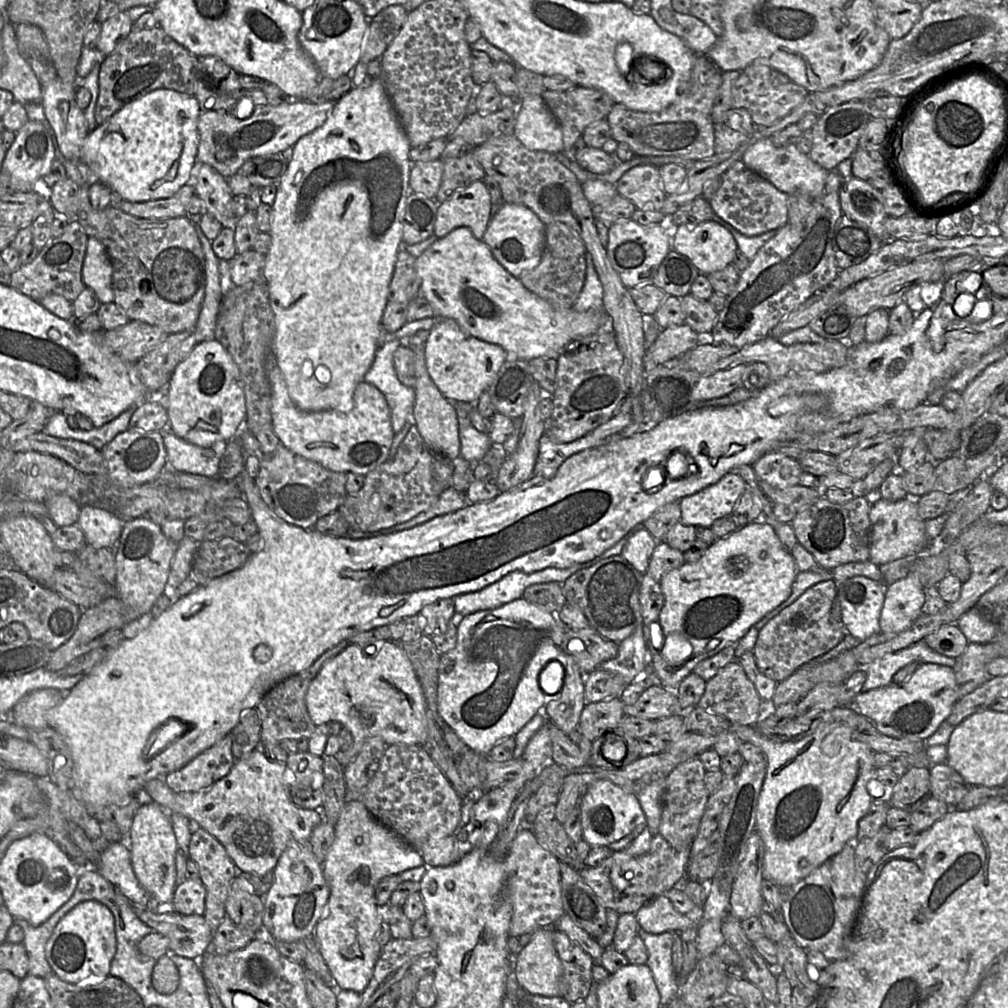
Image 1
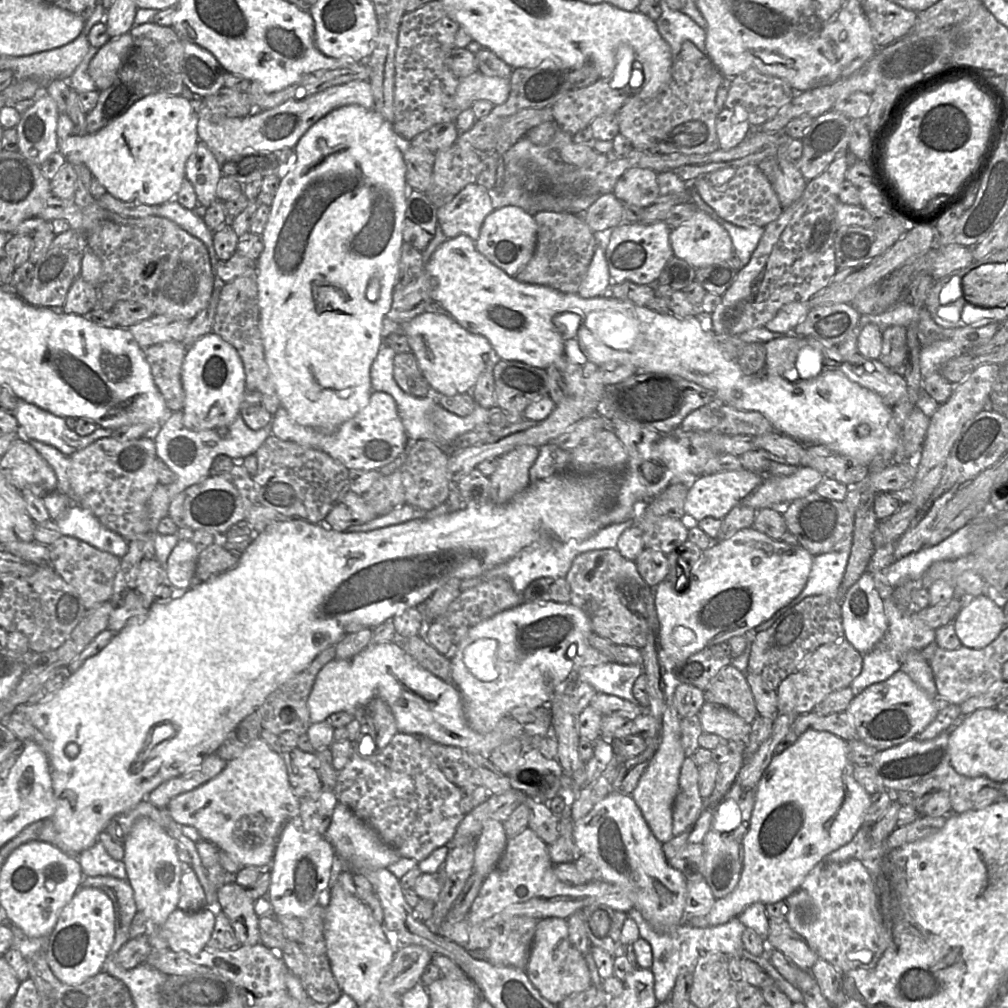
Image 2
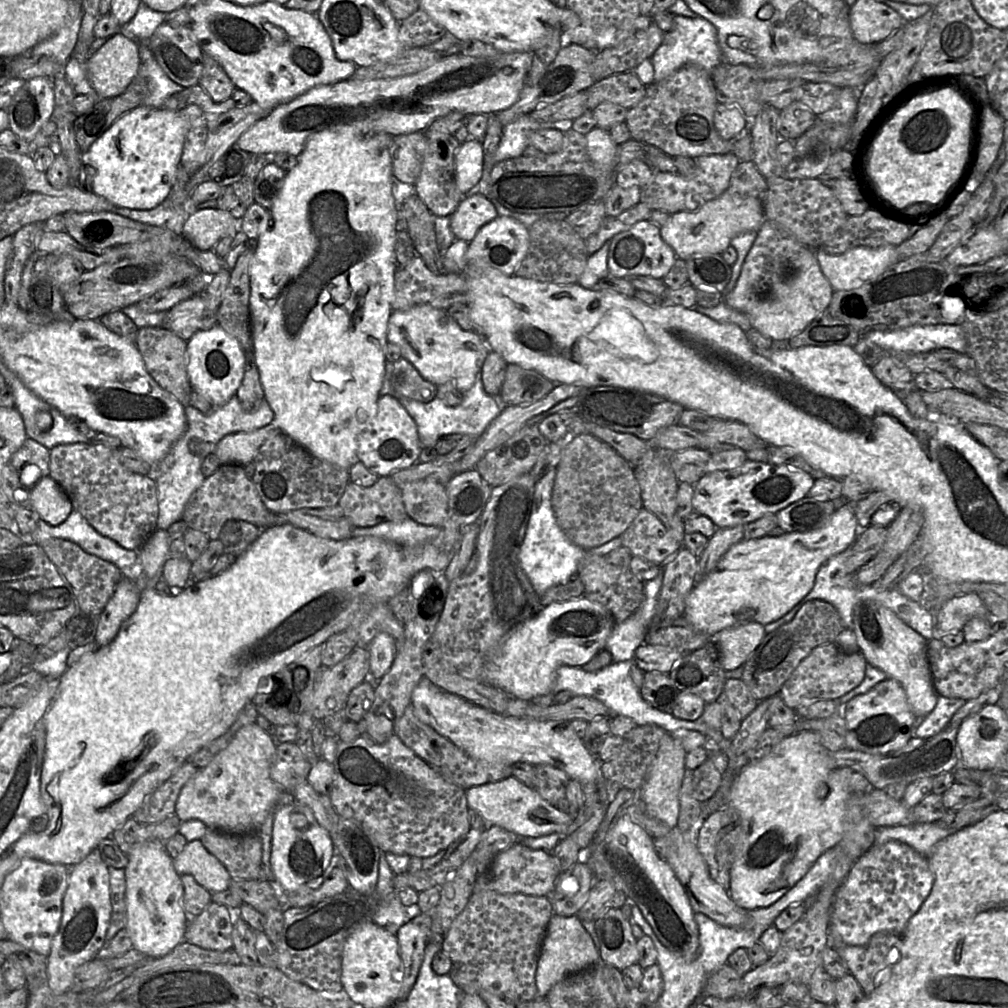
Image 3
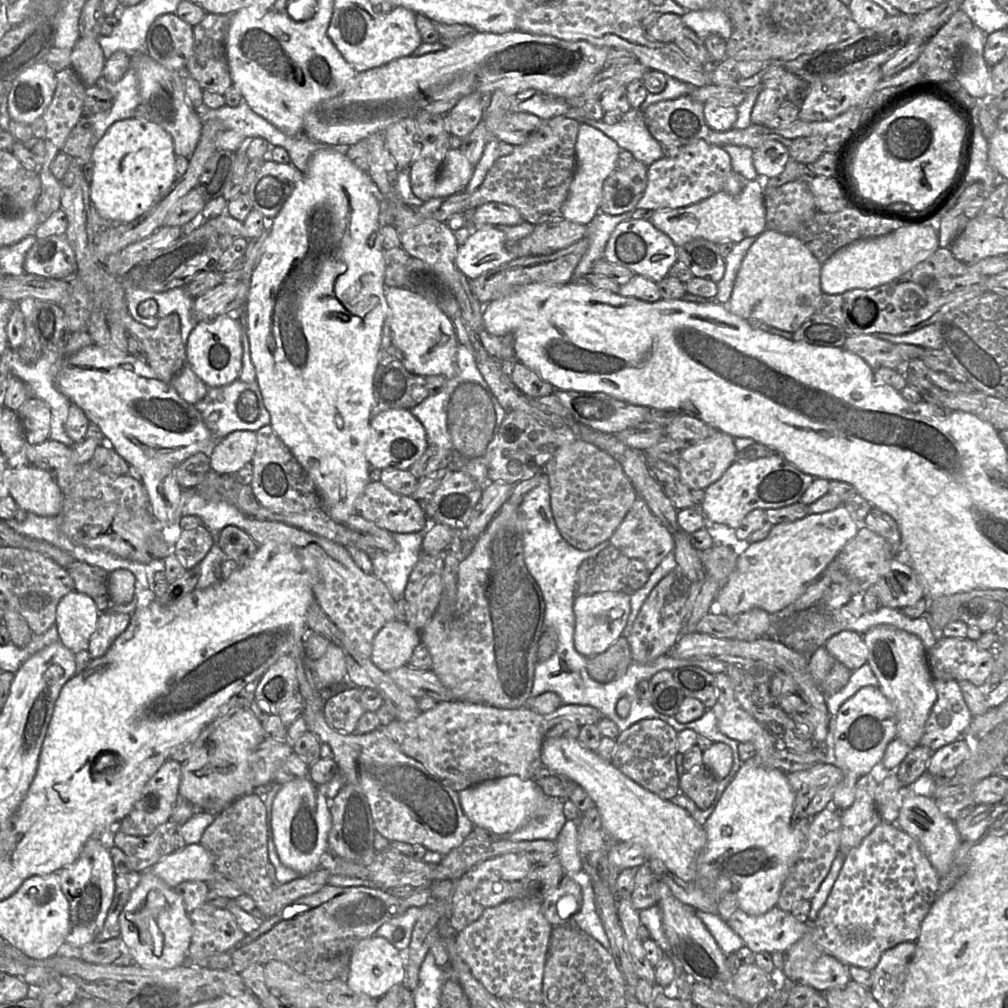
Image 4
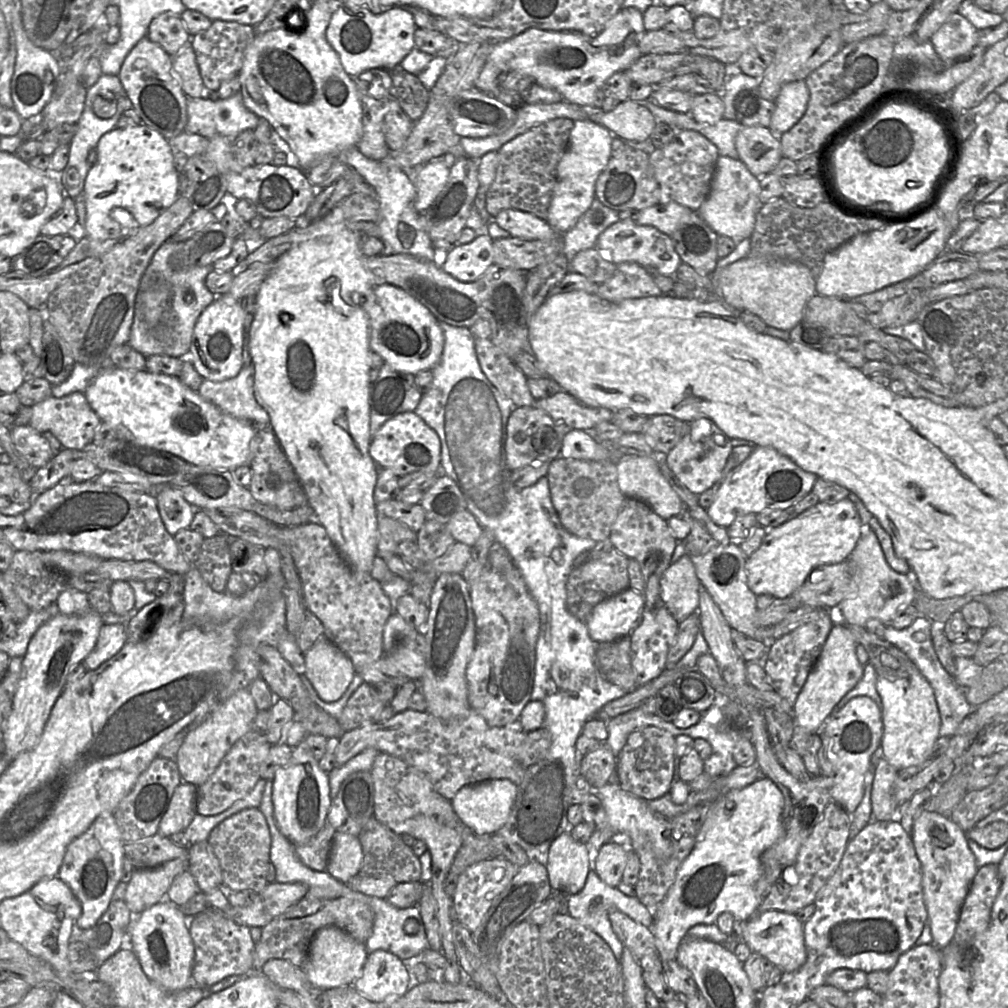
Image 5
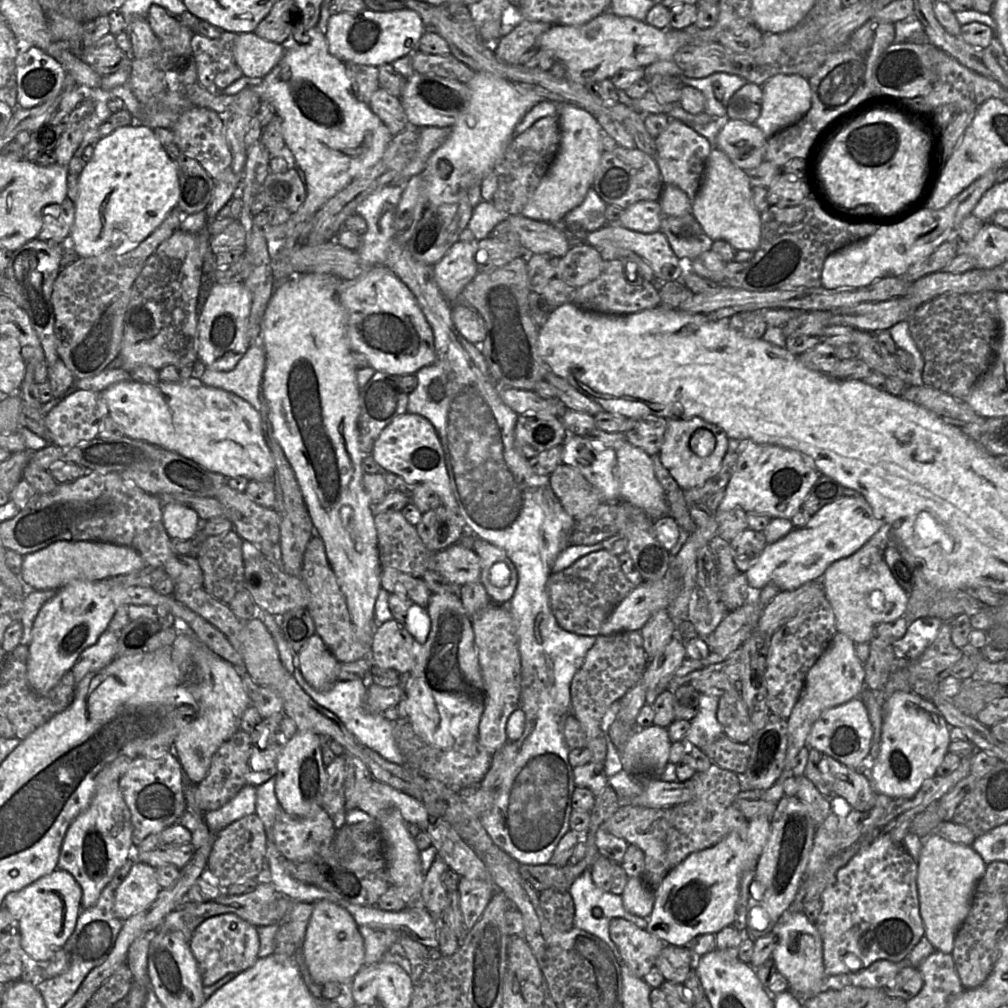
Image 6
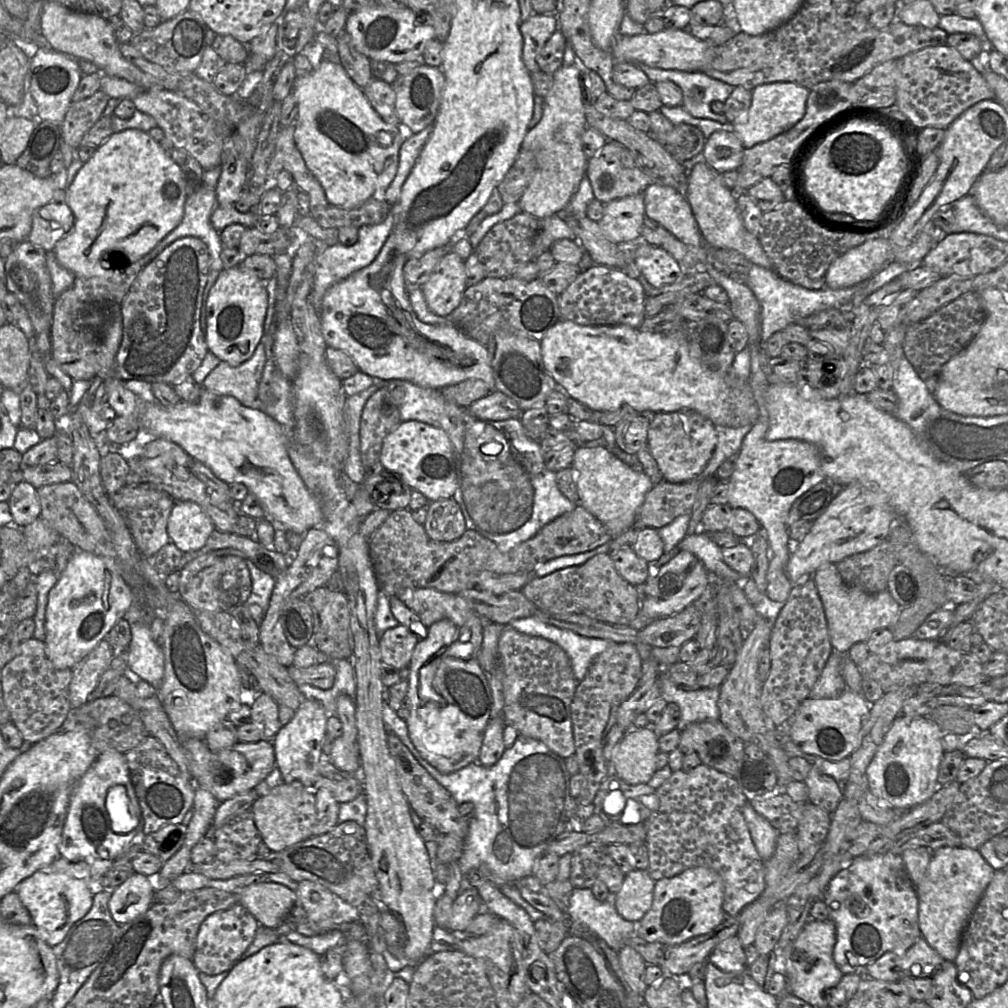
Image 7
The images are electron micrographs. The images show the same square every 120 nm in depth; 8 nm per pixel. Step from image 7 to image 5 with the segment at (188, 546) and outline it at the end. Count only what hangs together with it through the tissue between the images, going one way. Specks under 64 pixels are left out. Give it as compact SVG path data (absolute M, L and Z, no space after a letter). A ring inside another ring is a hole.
M165 487L155 497L163 524L172 536L189 528L197 509L179 490Z

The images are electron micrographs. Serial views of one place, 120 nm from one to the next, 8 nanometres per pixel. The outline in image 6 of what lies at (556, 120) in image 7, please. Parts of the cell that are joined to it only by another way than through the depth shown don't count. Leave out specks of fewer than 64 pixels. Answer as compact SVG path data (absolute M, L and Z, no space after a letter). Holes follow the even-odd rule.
M573 104L559 106L557 116L561 128L559 152L521 212L522 216L550 224L563 219L569 211L584 201L587 192L593 187L594 176L604 153L602 146L604 131L595 116Z

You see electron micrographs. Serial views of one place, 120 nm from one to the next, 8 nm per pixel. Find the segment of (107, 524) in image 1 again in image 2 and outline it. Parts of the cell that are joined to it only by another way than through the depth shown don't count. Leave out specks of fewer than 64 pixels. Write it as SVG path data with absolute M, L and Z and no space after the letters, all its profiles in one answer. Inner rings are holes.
M73 504L67 512L54 520L63 536L84 541L100 551L118 558L125 556L128 542L119 534L109 530L88 509Z

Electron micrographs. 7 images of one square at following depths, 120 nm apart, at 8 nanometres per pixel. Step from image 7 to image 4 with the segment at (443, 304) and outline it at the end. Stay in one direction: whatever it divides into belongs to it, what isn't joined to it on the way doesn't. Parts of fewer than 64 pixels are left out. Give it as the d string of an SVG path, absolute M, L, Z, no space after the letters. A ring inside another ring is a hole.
M496 226L486 229L472 229L472 234L460 246L456 267L468 279L498 268L513 260L510 244Z

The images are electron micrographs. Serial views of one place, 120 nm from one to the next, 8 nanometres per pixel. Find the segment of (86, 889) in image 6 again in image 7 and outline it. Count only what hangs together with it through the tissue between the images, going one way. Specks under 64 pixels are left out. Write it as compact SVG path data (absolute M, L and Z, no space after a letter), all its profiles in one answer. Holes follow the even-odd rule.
M107 750L98 755L95 762L74 787L58 846L58 857L73 863L85 862L90 870L90 888L95 894L101 890L100 879L113 866L114 859L136 836L142 835L142 829L141 809L131 783L125 756L116 750ZM115 785L125 787L127 797L138 817L136 828L125 835L117 835L112 832L110 819L105 809L107 793Z

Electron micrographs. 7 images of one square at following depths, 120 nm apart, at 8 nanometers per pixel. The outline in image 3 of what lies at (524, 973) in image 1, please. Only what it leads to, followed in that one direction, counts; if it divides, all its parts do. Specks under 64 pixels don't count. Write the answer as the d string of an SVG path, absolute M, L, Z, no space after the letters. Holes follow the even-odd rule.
M553 914L548 923L538 959L535 978L537 994L546 997L551 988L566 976L596 965L605 965L600 955L600 949L595 945L577 915L565 917Z

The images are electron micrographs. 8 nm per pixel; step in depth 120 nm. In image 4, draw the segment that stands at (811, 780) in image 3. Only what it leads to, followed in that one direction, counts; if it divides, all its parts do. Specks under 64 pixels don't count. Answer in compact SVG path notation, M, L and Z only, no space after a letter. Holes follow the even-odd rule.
M733 702L724 708L725 712L717 719L719 730L739 743L752 743L757 754L742 764L703 825L707 842L698 857L697 882L717 901L723 893L733 892L739 909L749 915L760 915L776 906L783 882L805 846L806 835L803 831L805 825L797 825L794 821L795 794L788 782L787 773L762 766L762 758L768 757L775 749L785 748L782 746L782 737L776 737L738 703Z

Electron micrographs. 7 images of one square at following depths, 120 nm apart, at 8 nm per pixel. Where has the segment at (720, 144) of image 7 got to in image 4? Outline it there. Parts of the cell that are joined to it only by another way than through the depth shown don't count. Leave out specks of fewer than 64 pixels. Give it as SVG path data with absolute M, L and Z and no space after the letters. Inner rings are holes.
M768 140L753 150L753 164L760 178L779 175L790 160L787 147L779 141Z

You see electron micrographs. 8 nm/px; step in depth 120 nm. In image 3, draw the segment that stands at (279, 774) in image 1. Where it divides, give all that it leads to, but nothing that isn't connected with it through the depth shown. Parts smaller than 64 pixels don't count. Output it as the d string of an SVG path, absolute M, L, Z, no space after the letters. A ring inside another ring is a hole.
M256 722L240 728L228 746L184 784L174 815L183 822L200 820L209 829L230 834L257 832L282 792L270 776L276 744Z

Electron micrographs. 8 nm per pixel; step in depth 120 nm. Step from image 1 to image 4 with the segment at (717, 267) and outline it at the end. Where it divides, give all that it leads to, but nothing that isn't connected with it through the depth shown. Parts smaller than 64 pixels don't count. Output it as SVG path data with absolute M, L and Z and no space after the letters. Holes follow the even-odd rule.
M764 178L747 181L741 193L731 196L724 190L698 203L675 209L657 209L649 221L671 238L676 247L704 238L716 244L738 243L748 237L758 237L767 230L764 201Z

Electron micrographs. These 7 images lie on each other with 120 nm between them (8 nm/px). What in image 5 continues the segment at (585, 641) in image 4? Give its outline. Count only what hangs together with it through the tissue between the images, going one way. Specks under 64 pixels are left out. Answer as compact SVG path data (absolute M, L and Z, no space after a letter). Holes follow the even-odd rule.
M630 588L601 601L586 622L591 639L598 644L629 635L640 623L644 608L643 594Z

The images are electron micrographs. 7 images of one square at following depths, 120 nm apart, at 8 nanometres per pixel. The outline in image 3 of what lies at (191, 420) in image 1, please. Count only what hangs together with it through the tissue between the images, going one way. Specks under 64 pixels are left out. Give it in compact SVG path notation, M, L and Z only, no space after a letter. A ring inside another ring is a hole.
M216 324L210 329L196 332L187 341L186 366L193 391L216 408L226 404L236 395L244 377L246 358L237 339Z

